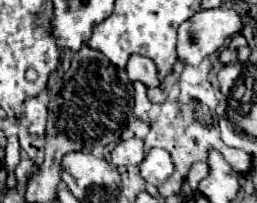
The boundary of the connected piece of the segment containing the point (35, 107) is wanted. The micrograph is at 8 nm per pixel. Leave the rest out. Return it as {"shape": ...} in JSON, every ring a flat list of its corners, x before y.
{"shape":[[27,98,23,106,25,106,23,122,25,122,27,130,33,136,43,136,45,124,47,124,47,106,45,106,45,100,41,100,41,98]]}

